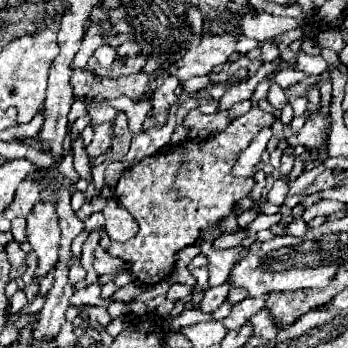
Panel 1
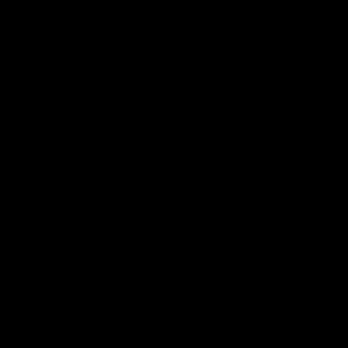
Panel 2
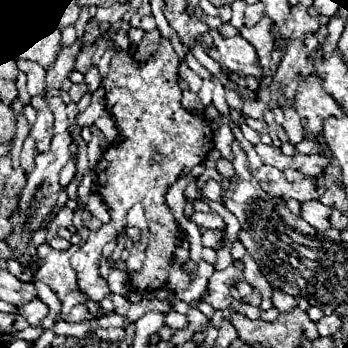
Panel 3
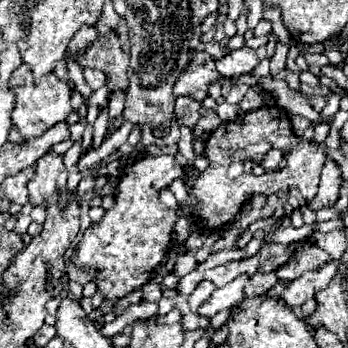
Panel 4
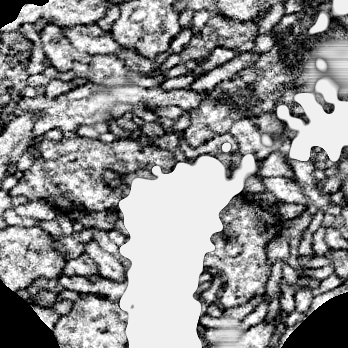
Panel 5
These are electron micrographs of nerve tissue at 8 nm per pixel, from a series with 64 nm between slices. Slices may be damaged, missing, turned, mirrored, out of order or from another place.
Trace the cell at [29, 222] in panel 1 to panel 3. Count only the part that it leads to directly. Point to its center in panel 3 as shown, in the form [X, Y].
[233, 54]

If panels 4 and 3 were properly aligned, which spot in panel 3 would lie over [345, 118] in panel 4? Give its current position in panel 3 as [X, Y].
[104, 335]

